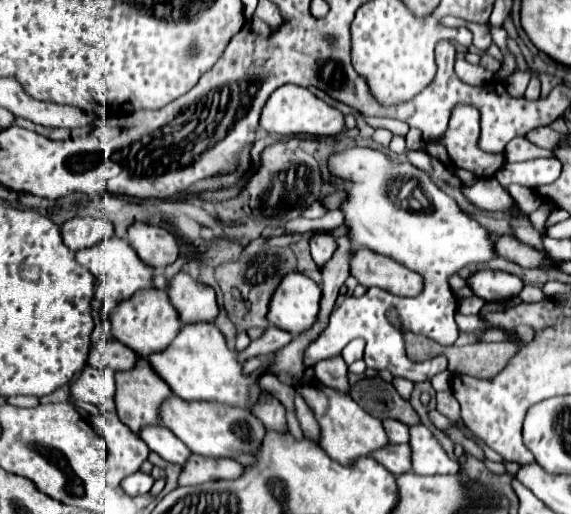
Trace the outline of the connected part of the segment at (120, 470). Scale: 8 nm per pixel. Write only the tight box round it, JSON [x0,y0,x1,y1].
[90,413,150,487]

